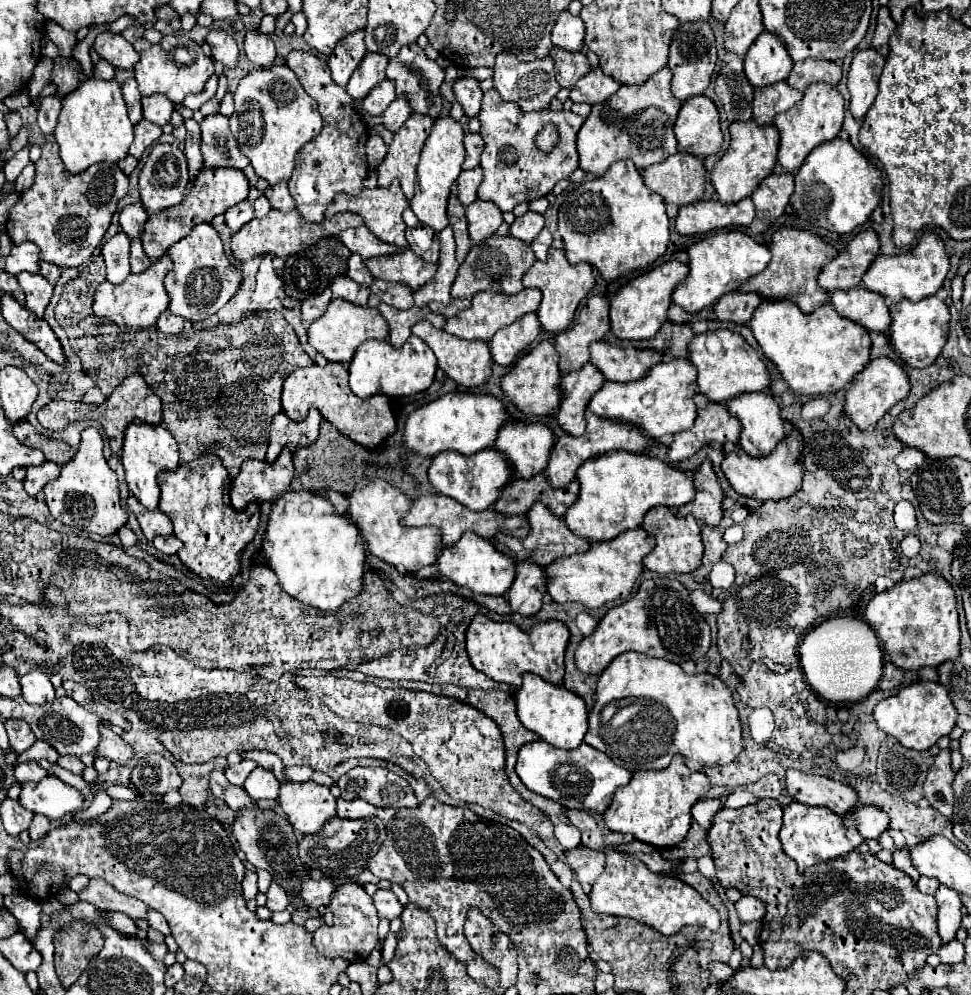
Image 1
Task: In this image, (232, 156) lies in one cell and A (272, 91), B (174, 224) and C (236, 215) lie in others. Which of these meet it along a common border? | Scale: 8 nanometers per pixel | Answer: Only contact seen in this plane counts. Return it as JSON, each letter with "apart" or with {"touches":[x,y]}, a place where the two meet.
{"A":{"touches":[237,142]},"B":{"touches":[224,167]},"C":"apart"}

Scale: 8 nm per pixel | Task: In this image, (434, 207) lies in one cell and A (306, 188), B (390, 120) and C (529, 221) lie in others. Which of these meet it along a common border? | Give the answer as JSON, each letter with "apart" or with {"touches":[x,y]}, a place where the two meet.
{"A":"apart","B":"apart","C":"apart"}

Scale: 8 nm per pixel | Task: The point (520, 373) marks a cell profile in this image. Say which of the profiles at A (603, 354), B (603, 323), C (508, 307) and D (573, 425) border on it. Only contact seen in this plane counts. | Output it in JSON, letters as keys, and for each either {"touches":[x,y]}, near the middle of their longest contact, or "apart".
{"A":"apart","B":{"touches":[558,358]},"C":"apart","D":{"touches":[560,394]}}

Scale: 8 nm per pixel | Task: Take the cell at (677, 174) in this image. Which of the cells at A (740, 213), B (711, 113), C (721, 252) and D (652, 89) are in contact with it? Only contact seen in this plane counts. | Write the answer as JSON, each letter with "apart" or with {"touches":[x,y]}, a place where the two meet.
{"A":{"touches":[691,203]},"B":{"touches":[691,154]},"C":"apart","D":{"touches":[660,161]}}

